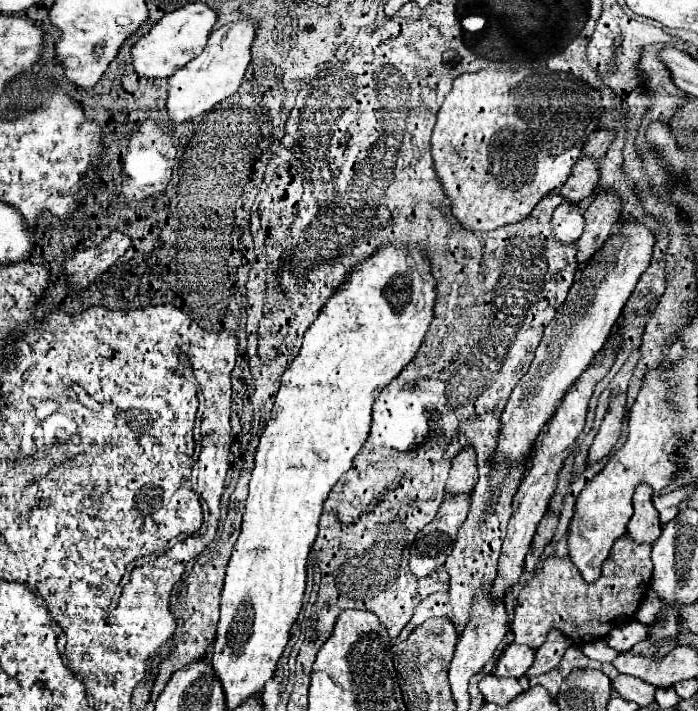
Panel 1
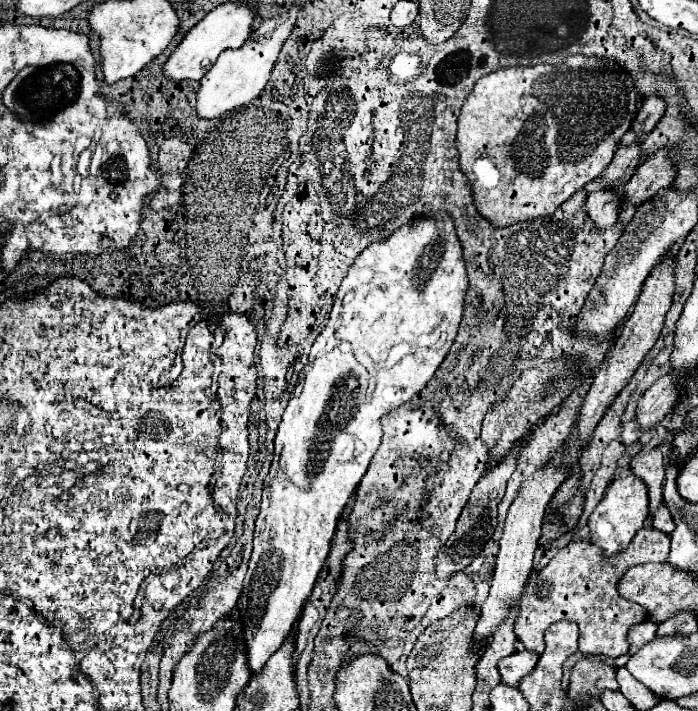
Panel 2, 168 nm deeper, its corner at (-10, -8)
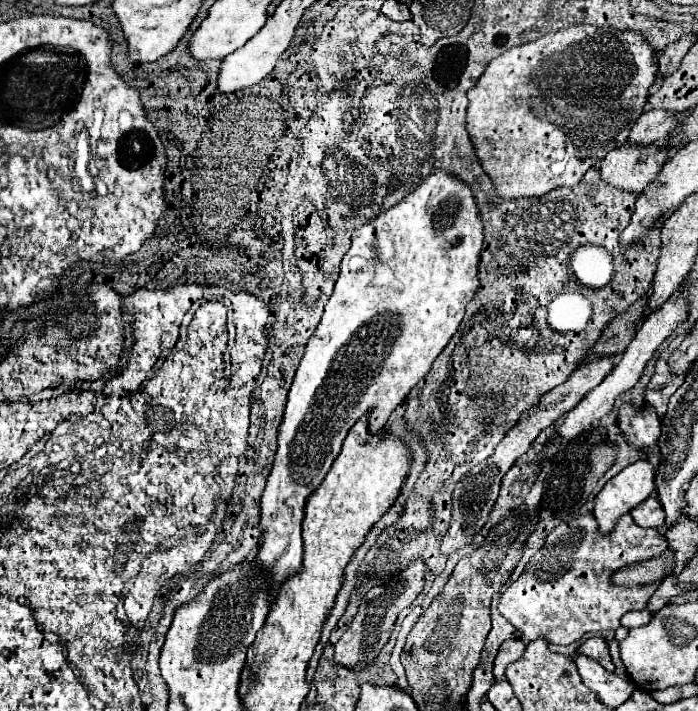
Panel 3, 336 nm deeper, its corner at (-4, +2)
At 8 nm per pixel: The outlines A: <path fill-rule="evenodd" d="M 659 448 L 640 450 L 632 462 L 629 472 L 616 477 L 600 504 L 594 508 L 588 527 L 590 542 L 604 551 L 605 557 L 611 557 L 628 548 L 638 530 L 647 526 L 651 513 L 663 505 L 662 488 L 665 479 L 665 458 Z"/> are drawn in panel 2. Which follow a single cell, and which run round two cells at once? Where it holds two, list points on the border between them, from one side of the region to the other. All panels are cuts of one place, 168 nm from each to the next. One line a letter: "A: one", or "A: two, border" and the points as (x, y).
A: two, border (629, 472), (634, 473), (645, 484), (648, 507), (651, 512)

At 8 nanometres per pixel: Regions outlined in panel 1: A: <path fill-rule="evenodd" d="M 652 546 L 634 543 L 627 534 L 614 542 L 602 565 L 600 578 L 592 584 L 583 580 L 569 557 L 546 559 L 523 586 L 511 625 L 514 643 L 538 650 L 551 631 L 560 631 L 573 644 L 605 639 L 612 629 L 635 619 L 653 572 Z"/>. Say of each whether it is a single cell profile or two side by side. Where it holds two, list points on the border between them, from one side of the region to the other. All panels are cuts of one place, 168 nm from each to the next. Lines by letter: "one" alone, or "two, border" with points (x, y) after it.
A: one

